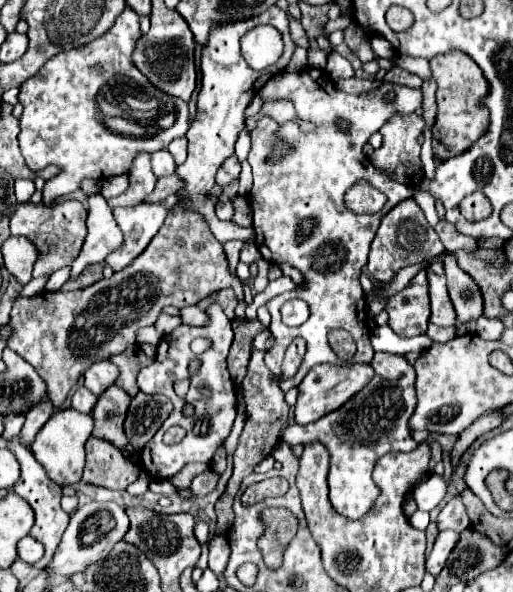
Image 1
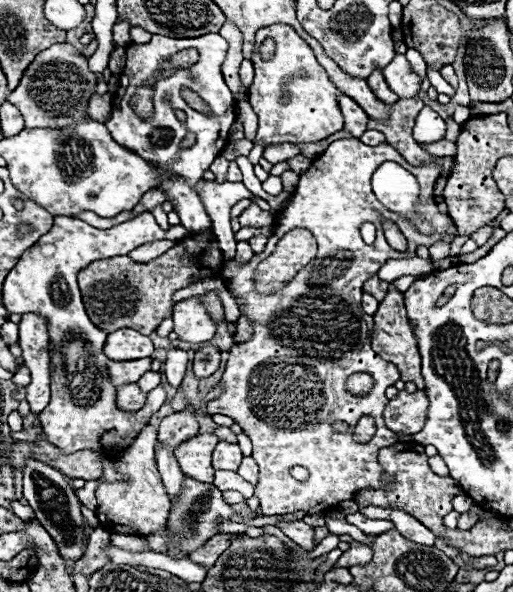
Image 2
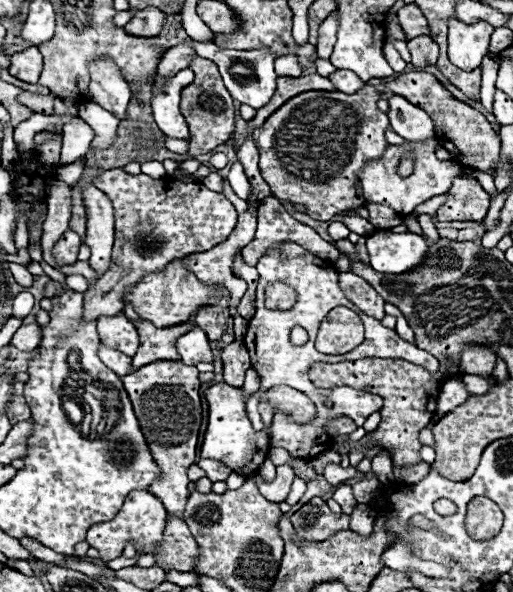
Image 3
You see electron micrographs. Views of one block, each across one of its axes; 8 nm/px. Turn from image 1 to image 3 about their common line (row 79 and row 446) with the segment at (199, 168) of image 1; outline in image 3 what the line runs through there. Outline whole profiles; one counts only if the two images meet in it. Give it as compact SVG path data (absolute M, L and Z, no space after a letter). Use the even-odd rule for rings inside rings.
M214 384L204 392L208 400L208 430L204 434L204 444L202 444L202 458L214 458L224 462L228 468L232 468L236 474L242 476L252 476L258 472L262 462L256 462L256 454L260 450L256 432L252 430L252 424L246 416L246 400L250 398L244 394L240 388L232 388L228 384Z

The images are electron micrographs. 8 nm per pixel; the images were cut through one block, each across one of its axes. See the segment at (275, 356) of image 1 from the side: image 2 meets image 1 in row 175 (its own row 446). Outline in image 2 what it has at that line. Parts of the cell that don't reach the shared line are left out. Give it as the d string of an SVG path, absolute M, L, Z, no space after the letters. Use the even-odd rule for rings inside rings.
M356 138L336 140L306 172L302 172L290 204L278 212L276 232L268 238L264 252L252 256L252 260L242 266L236 266L236 260L224 264L220 276L226 282L228 292L234 298L244 300L242 316L252 322L254 334L250 340L230 348L230 358L222 374L224 392L208 402L208 414L234 418L252 440L252 458L260 466L260 480L254 494L260 498L262 516L294 514L298 510L318 514L342 500L352 500L356 490L378 488L382 484L384 478L378 464L378 450L398 442L398 434L384 426L382 410L388 404L386 388L400 380L400 372L394 364L384 362L374 354L370 348L374 320L356 306L360 306L362 284L374 276L388 258L412 258L418 246L436 244L442 238L442 228L444 234L448 234L450 216L440 214L432 192L440 172L440 164L436 162L422 166L408 164L390 144L366 146ZM382 160L394 160L414 172L422 188L418 210L434 226L438 224L438 234L422 236L410 222L386 210L374 198L370 176ZM382 220L392 220L406 234L406 252L396 252L388 246L382 234ZM362 222L376 224L376 240L372 246L364 244L360 238ZM290 228L310 230L318 240L318 254L286 288L262 296L254 290L254 268L274 250L276 242L290 232ZM330 302L340 302L350 308L324 308L324 304ZM356 372L366 372L374 378L372 390L364 396L354 396L346 390L348 376ZM364 414L376 420L376 434L370 442L358 444L352 434ZM336 420L346 422L350 426L348 432L334 432L330 424ZM294 466L308 468L310 480L294 480L290 474Z

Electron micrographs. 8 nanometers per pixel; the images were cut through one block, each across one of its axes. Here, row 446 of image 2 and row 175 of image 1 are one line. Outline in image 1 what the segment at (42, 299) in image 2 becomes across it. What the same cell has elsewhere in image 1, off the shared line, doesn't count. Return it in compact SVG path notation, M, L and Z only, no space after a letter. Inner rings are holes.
M124 8L104 36L82 48L50 58L36 76L28 78L20 86L20 104L24 106L22 156L26 158L26 164L34 172L50 164L60 166L60 173L45 182L42 192L44 204L52 206L58 198L76 191L84 178L126 174L138 152L162 150L172 140L182 138L188 132L188 102L164 94L134 66L132 52L138 38L138 14ZM104 108L118 108L122 118L144 126L146 136L128 136L106 130Z

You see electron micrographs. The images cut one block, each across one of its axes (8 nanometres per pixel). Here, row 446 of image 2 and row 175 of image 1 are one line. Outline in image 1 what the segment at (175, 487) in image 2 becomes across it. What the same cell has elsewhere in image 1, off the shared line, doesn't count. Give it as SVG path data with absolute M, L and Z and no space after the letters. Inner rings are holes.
M158 150L152 154L152 170L156 176L170 176L176 170L176 162L168 150Z

